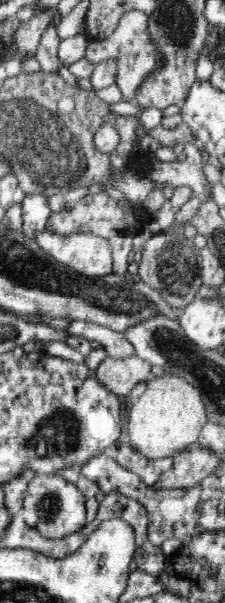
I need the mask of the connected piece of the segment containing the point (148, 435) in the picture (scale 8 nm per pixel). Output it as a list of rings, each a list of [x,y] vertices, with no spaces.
[[[163,373],[160,377],[149,380],[146,391],[139,399],[134,400],[133,404],[130,410],[125,412],[124,433],[130,440],[130,446],[150,459],[173,458],[176,451],[184,450],[188,445],[196,442],[202,428],[209,422],[207,406],[197,386],[172,373]]]

